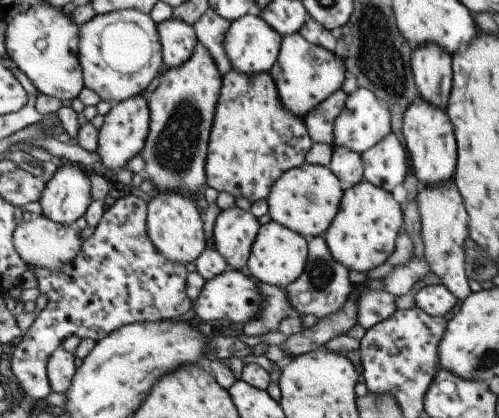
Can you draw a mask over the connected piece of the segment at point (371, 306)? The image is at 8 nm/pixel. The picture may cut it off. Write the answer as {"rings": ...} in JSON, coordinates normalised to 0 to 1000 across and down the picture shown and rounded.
{"rings":[[[727,682],[717,687],[717,778],[735,787],[749,782],[764,768],[778,766],[780,758],[796,742],[794,708],[774,694],[745,694],[729,689]]]}

